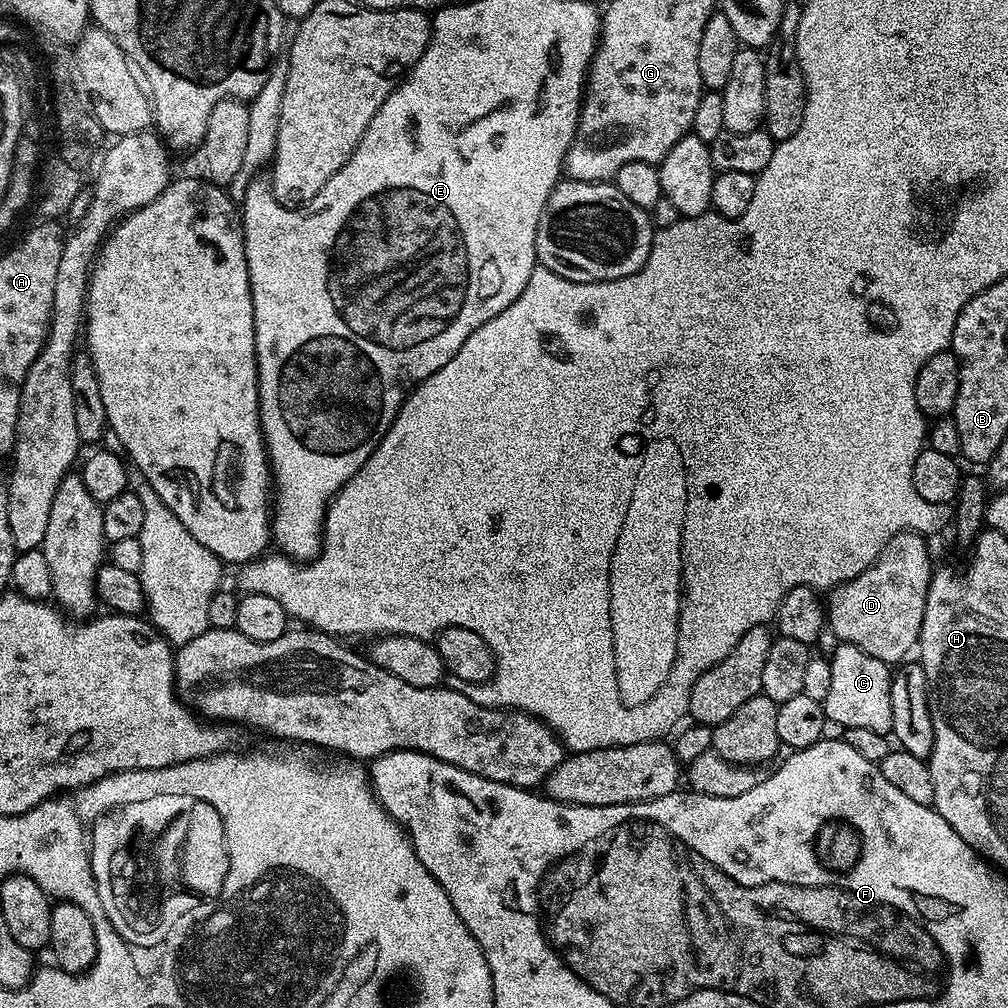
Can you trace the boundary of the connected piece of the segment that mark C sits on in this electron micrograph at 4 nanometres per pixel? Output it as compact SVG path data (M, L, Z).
M837 643L835 647L828 664L828 689L822 695L825 717L831 723L833 720L840 724L841 729L859 726L861 730L874 730L874 734L888 736L894 726L893 669L853 644Z

